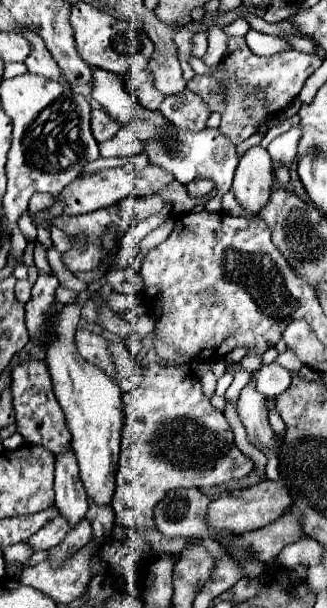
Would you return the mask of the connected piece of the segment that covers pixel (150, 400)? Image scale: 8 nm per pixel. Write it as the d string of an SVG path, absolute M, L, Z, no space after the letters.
M140 315L134 323L132 333L124 339L128 351L134 355L138 367L142 369L142 385L134 391L122 393L124 401L124 425L122 425L122 445L120 445L120 463L116 473L116 497L112 499L114 525L124 525L130 529L156 529L154 525L154 505L162 501L166 491L178 487L212 487L226 483L230 479L240 479L254 469L254 461L244 457L244 453L234 443L232 427L226 417L216 411L210 399L202 393L198 377L190 369L176 365L148 363L140 357L142 339L154 331L154 319Z

